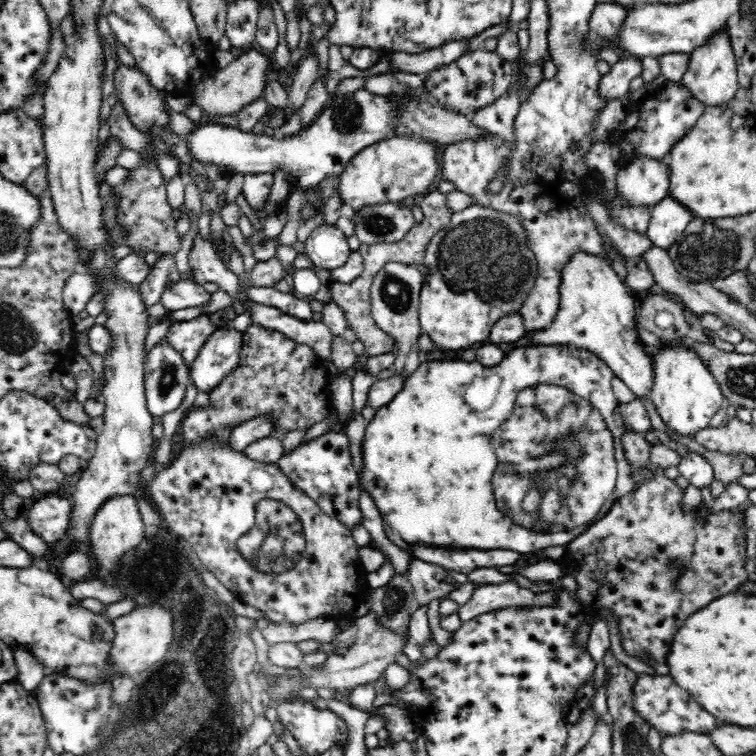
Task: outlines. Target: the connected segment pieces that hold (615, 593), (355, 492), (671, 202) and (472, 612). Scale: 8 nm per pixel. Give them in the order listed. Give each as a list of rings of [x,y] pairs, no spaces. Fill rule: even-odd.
[[[631,431],[624,434],[623,446],[628,461],[636,467],[652,469],[654,478],[618,502],[610,503],[608,514],[600,515],[588,530],[566,545],[566,556],[561,560],[565,571],[576,580],[573,595],[586,613],[591,618],[606,621],[606,612],[609,612],[615,618],[624,654],[640,661],[649,658],[656,664],[665,664],[672,640],[684,620],[708,602],[733,592],[749,580],[743,512],[710,509],[706,500],[689,510],[684,509],[684,489],[674,479],[666,477],[664,468],[652,461],[653,446],[644,435]]]
[[[324,433],[316,440],[300,445],[291,454],[284,454],[277,465],[290,481],[314,499],[328,516],[334,517],[336,521],[350,529],[362,524],[364,515],[359,500],[360,478],[350,461],[345,434]]]
[[[674,195],[665,196],[651,207],[650,226],[647,237],[654,242],[655,246],[666,249],[674,244],[686,230],[686,227],[696,216],[682,206]]]
[[[513,583],[480,586],[475,588],[465,604],[459,605],[457,613],[462,621],[469,621],[479,614],[495,611],[504,606],[551,605],[554,603],[553,595],[552,591],[534,593]]]

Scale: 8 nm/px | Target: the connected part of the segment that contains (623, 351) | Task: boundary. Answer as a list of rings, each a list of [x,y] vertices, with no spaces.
[[[583,252],[574,254],[574,258],[566,264],[562,272],[562,282],[560,282],[560,308],[556,318],[552,323],[538,332],[526,333],[530,339],[530,345],[563,345],[576,350],[586,350],[593,353],[608,365],[615,378],[620,379],[634,393],[638,399],[650,398],[654,387],[653,360],[646,353],[645,345],[641,342],[641,333],[637,328],[636,302],[635,296],[630,294],[625,283],[620,278],[612,266],[605,260],[597,256],[590,256]]]

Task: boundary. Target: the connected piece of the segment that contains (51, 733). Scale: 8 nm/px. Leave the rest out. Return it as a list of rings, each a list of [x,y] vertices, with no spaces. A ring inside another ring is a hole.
[[[46,672],[35,688],[35,699],[41,710],[47,732],[47,742],[56,754],[72,752],[81,755],[93,751],[110,733],[117,723],[121,706],[111,704],[111,684],[86,686],[79,680],[63,674]]]

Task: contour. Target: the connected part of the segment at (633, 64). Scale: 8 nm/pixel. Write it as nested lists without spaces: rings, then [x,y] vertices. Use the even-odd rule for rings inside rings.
[[[636,57],[620,59],[609,68],[609,71],[600,78],[600,96],[614,100],[620,95],[628,95],[630,82],[642,75],[642,61]]]

